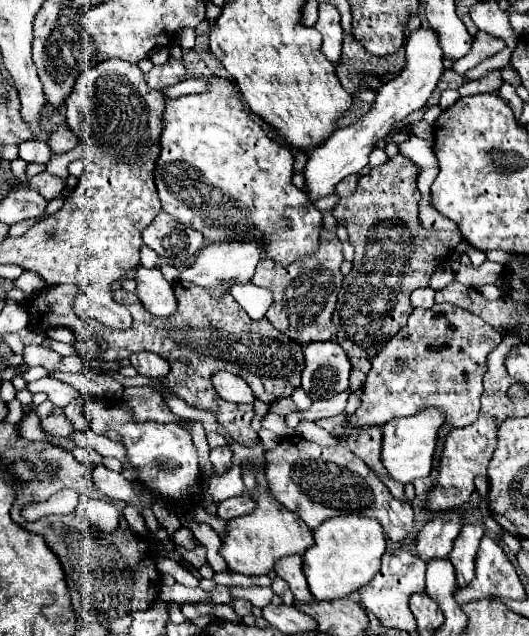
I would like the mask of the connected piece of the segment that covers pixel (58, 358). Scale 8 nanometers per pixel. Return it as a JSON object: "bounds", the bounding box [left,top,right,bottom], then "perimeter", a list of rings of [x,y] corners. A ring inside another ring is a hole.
{"bounds":[22,345,62,375],"perimeter":[[[28,345],[22,355],[24,355],[24,363],[28,367],[40,365],[48,371],[48,375],[58,373],[58,365],[62,363],[62,355],[58,355],[56,351],[48,349],[48,347],[42,347],[42,345]]]}

